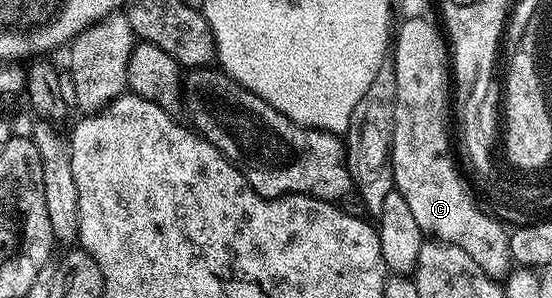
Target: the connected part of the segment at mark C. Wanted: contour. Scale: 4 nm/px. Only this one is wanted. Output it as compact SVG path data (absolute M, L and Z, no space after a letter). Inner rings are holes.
M424 16L402 19L391 40L391 67L395 74L393 187L403 194L422 234L459 246L459 250L479 262L479 270L501 282L511 271L509 232L499 221L481 212L449 153L449 124L445 115L451 112L451 68L447 63L446 37L430 20Z

